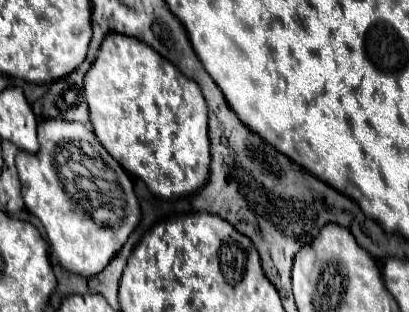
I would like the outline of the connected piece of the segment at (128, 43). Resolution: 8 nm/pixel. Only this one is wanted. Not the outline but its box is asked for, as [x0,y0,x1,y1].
[83,33,209,199]

